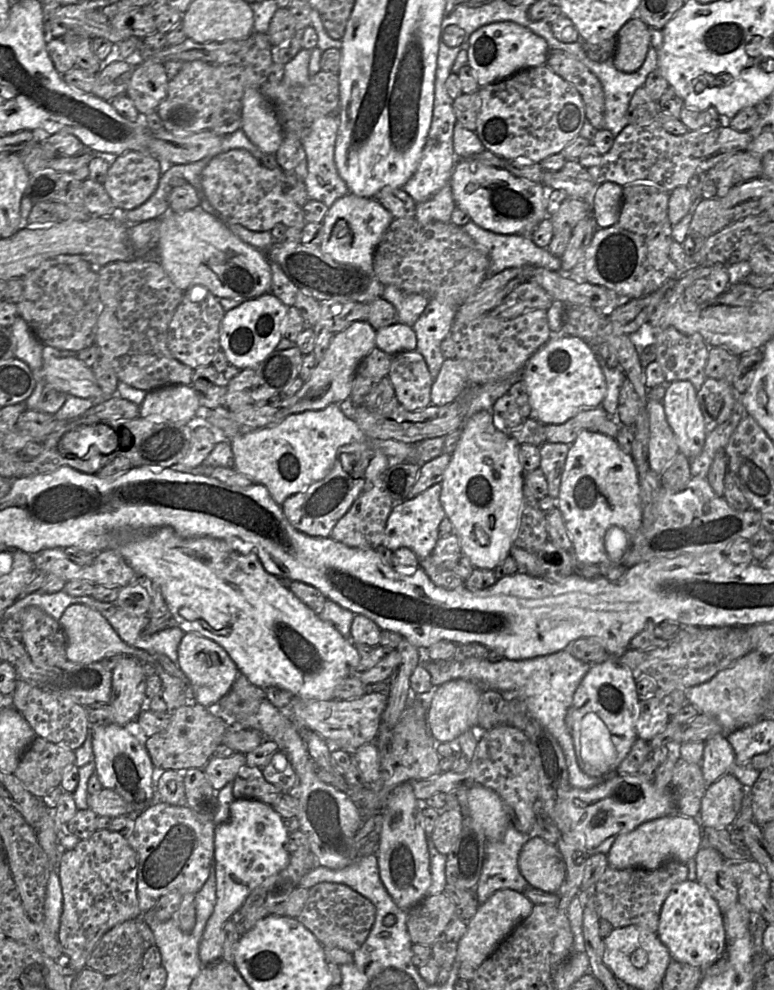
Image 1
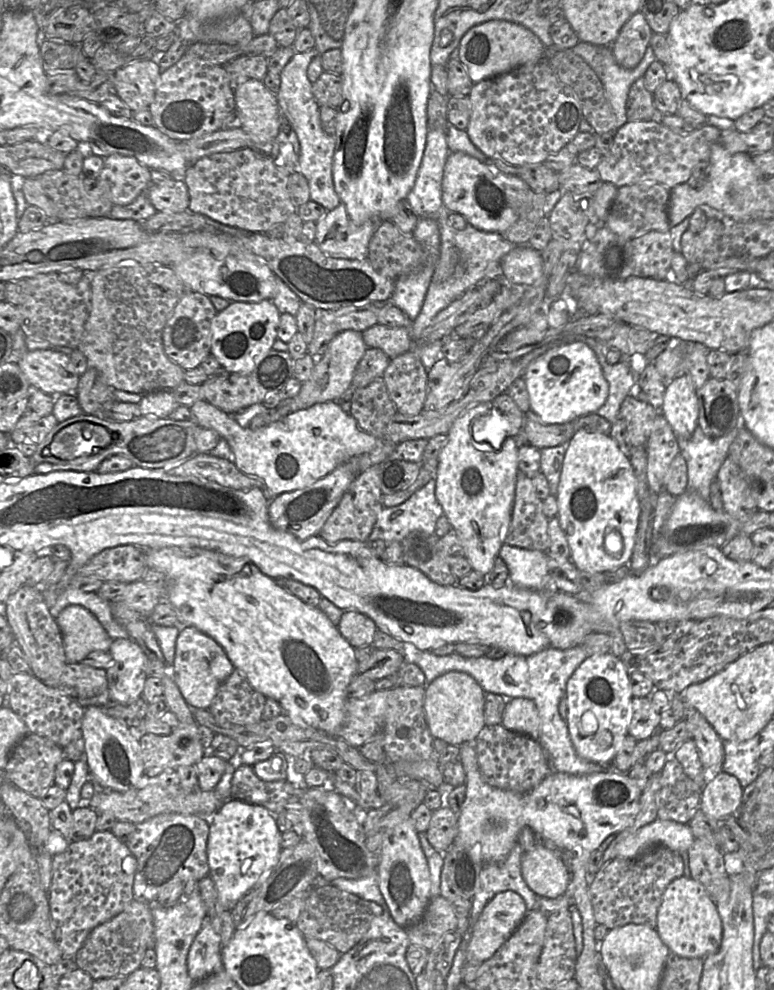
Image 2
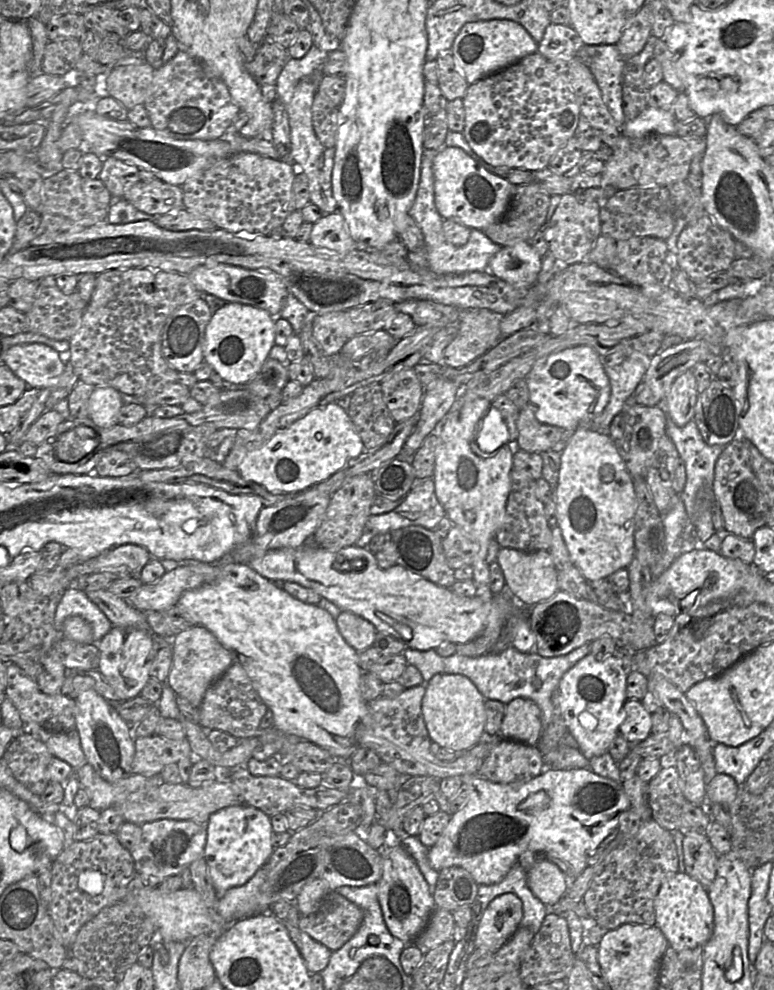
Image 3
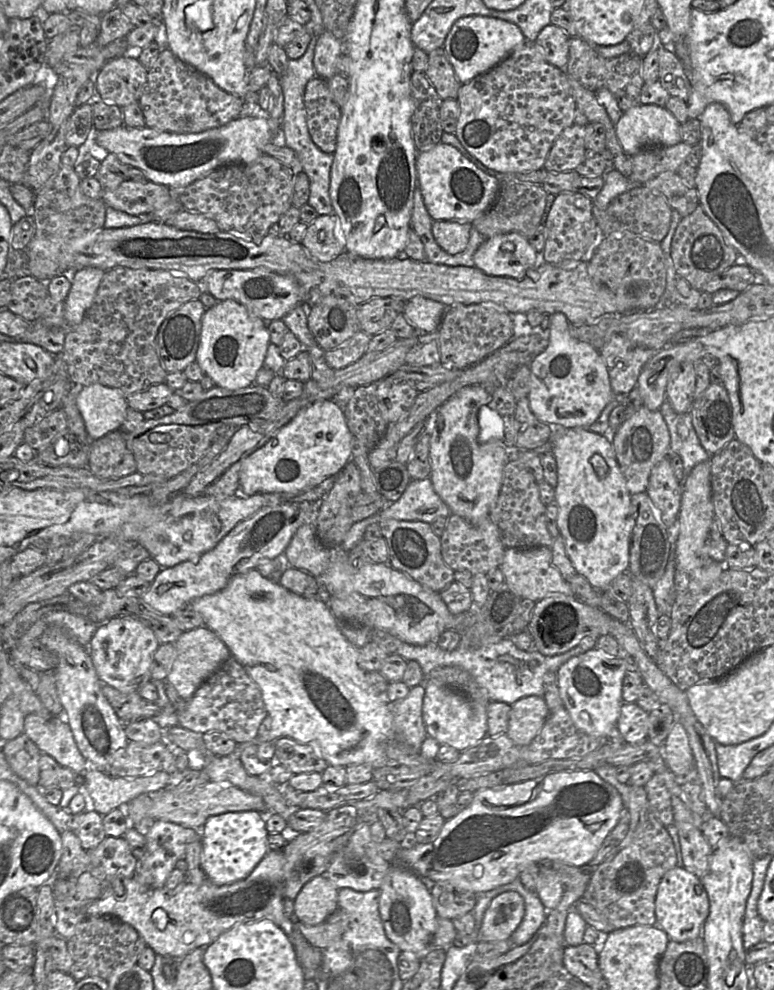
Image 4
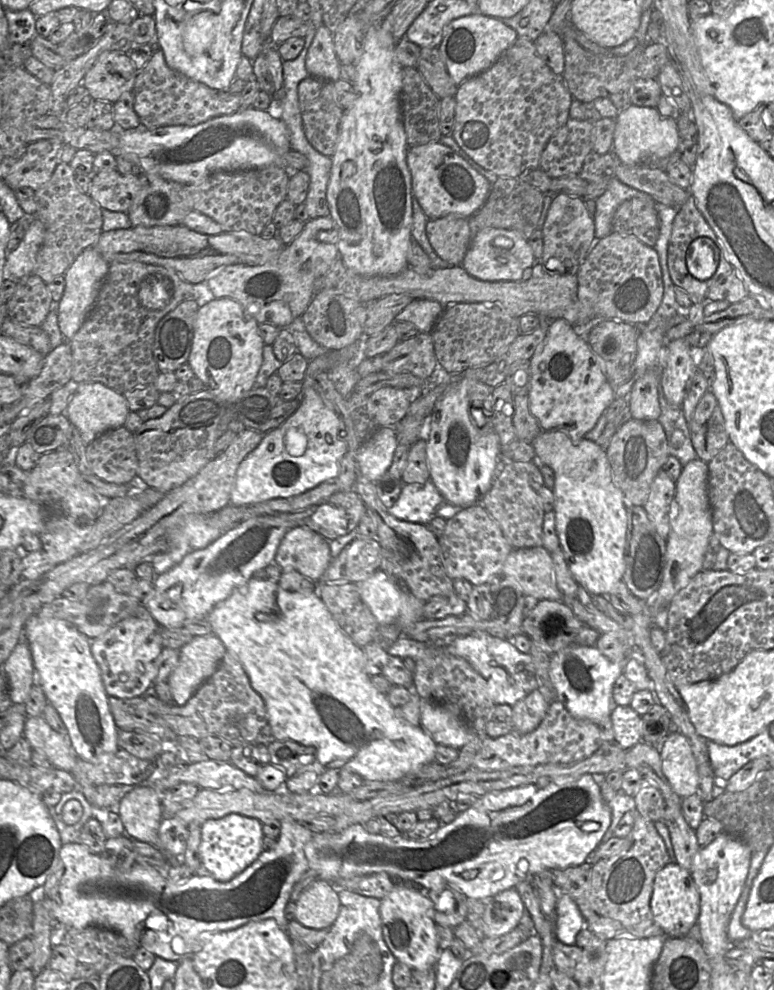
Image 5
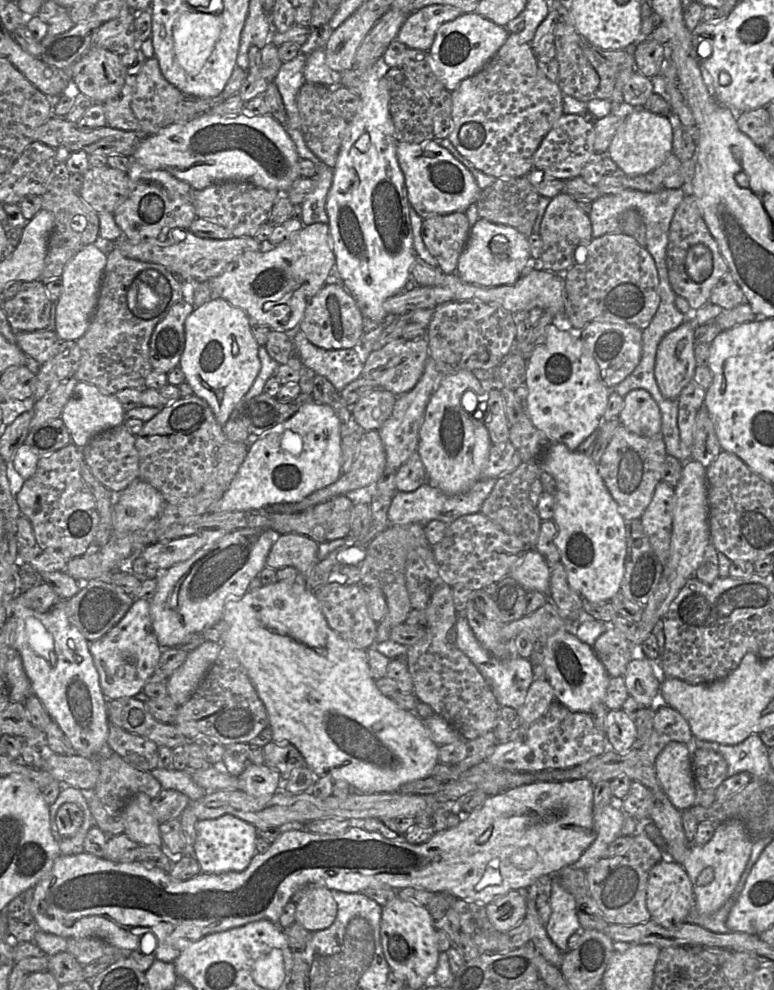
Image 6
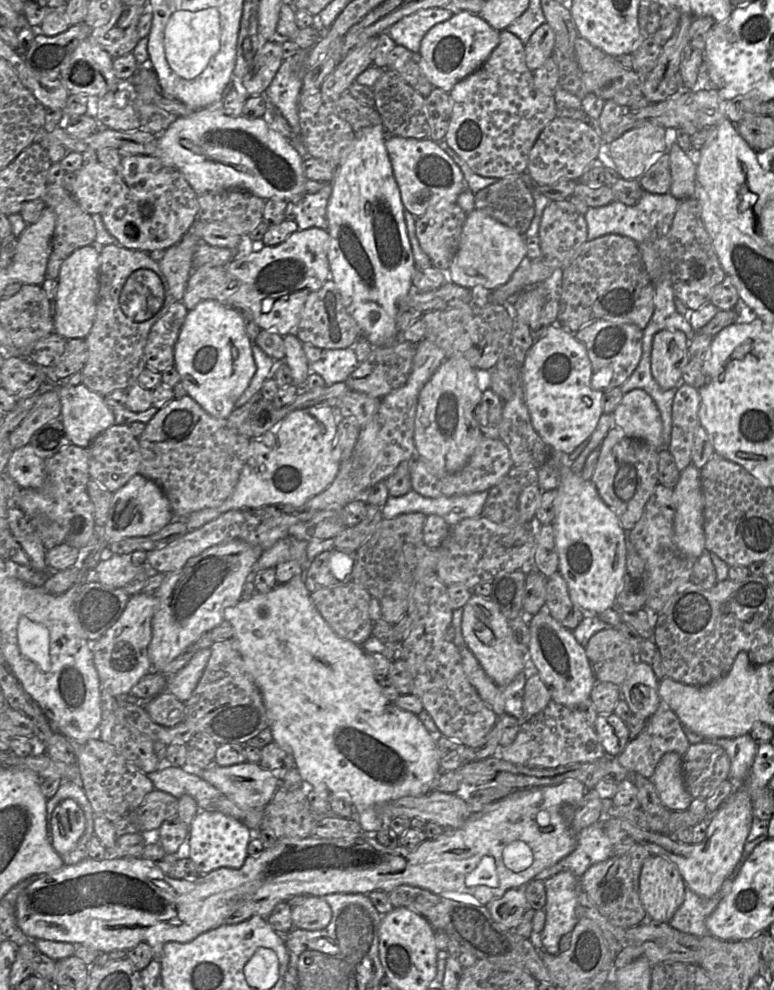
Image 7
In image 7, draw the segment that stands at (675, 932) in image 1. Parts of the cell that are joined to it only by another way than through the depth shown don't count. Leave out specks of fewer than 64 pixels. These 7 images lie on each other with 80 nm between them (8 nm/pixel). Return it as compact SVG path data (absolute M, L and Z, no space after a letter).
M658 856L645 859L639 878L639 897L650 920L668 923L681 906L686 884L675 863Z

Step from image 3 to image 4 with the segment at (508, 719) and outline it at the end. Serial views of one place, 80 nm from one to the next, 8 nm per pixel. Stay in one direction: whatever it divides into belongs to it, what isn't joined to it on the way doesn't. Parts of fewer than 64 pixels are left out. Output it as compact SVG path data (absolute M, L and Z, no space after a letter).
M523 697L511 705L506 735L517 745L529 745L550 714L543 697Z

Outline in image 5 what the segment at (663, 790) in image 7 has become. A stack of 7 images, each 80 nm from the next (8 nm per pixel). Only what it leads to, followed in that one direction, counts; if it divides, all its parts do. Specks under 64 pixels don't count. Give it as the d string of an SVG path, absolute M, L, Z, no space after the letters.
M671 731L662 742L662 771L673 791L682 799L699 793L696 761L688 739L679 731Z

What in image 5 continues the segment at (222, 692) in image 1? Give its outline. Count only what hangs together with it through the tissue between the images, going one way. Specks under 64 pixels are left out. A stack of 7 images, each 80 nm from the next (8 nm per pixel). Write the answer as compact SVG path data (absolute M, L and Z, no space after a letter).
M214 633L193 636L190 642L184 644L179 649L178 663L168 677L173 704L184 705L202 683L215 672L226 651L224 644Z

